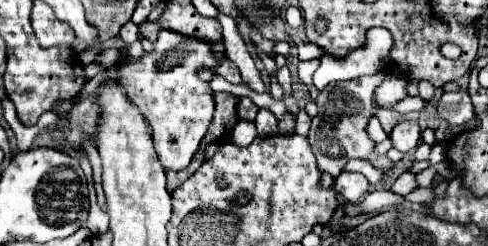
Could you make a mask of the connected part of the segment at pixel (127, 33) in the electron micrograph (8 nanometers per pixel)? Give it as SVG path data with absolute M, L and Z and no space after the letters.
M126 22L126 24L122 26L122 30L120 30L120 38L122 38L126 44L136 42L136 38L138 38L138 26L136 26L134 22Z

